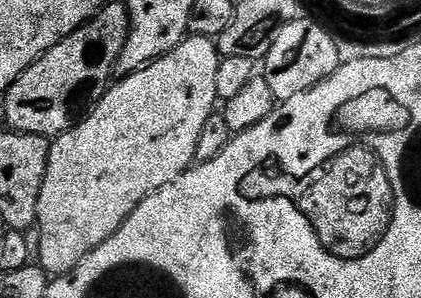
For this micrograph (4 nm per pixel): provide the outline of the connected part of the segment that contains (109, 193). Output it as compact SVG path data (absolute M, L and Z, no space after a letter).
M186 36L167 55L139 71L122 76L118 85L110 84L102 92L106 93L102 95L101 102L81 122L78 120L50 144L47 175L43 179L43 191L39 191L35 226L36 232L41 232L37 241L35 237L35 253L46 274L72 274L87 254L95 251L99 243L107 243L107 239L123 227L143 199L179 179L179 175L186 173L194 164L199 135L219 105L215 75L221 59L216 40Z

